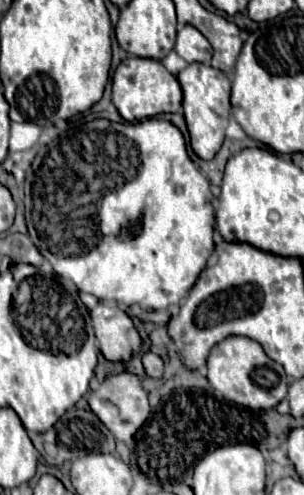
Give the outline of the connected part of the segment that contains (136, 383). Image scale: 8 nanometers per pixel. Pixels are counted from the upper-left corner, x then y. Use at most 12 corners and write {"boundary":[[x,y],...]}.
{"boundary":[[131,373],[107,377],[91,411],[117,441],[131,443],[149,417]]}

